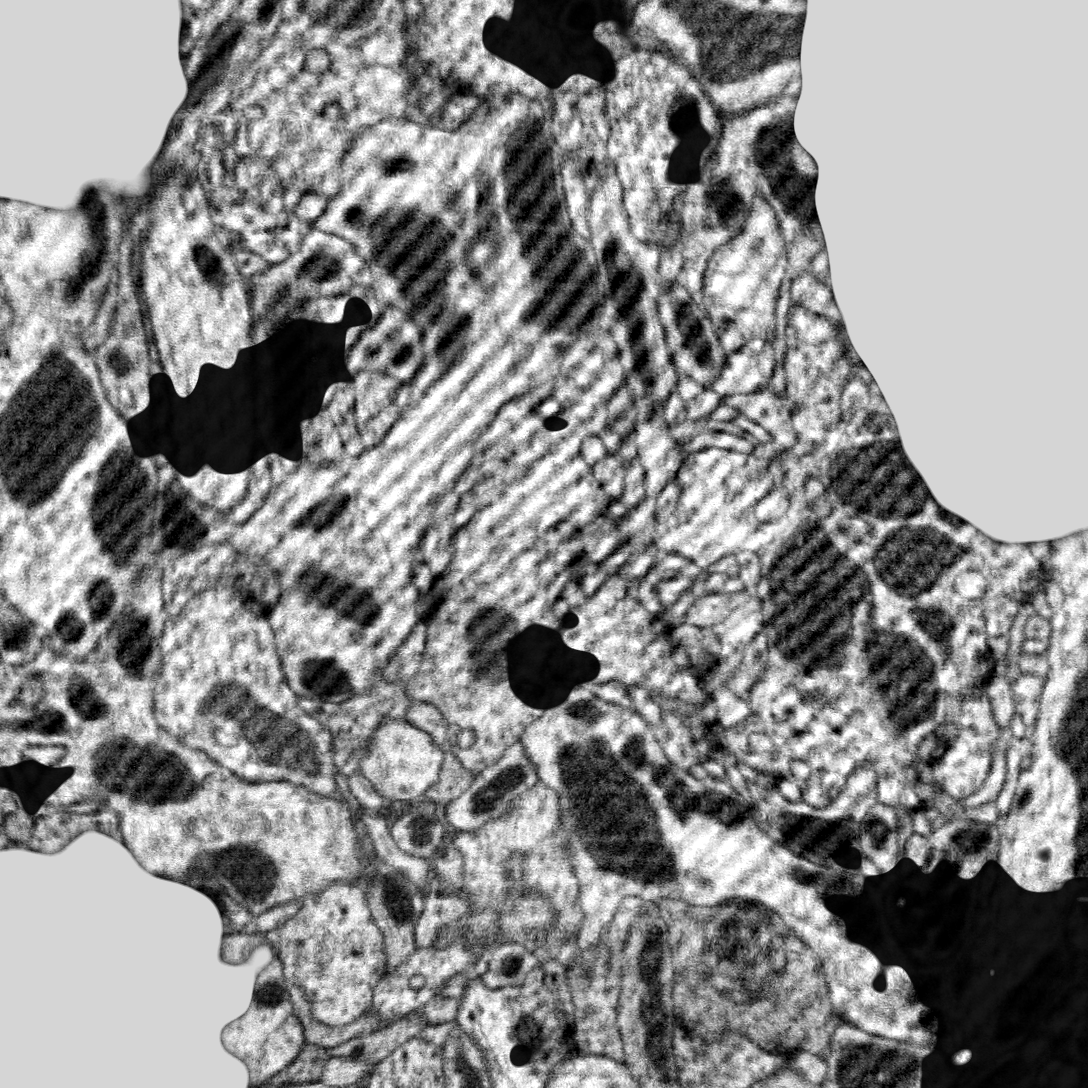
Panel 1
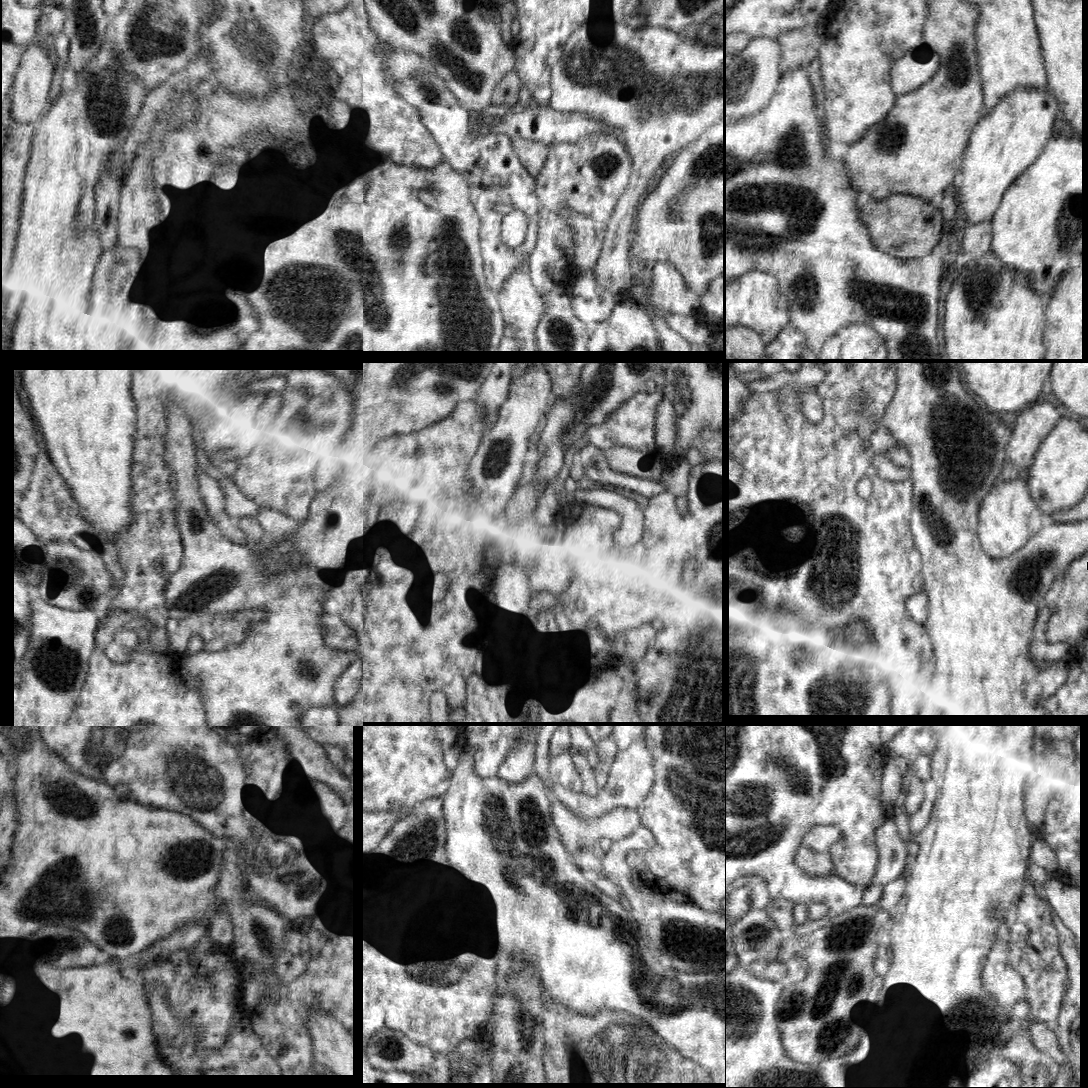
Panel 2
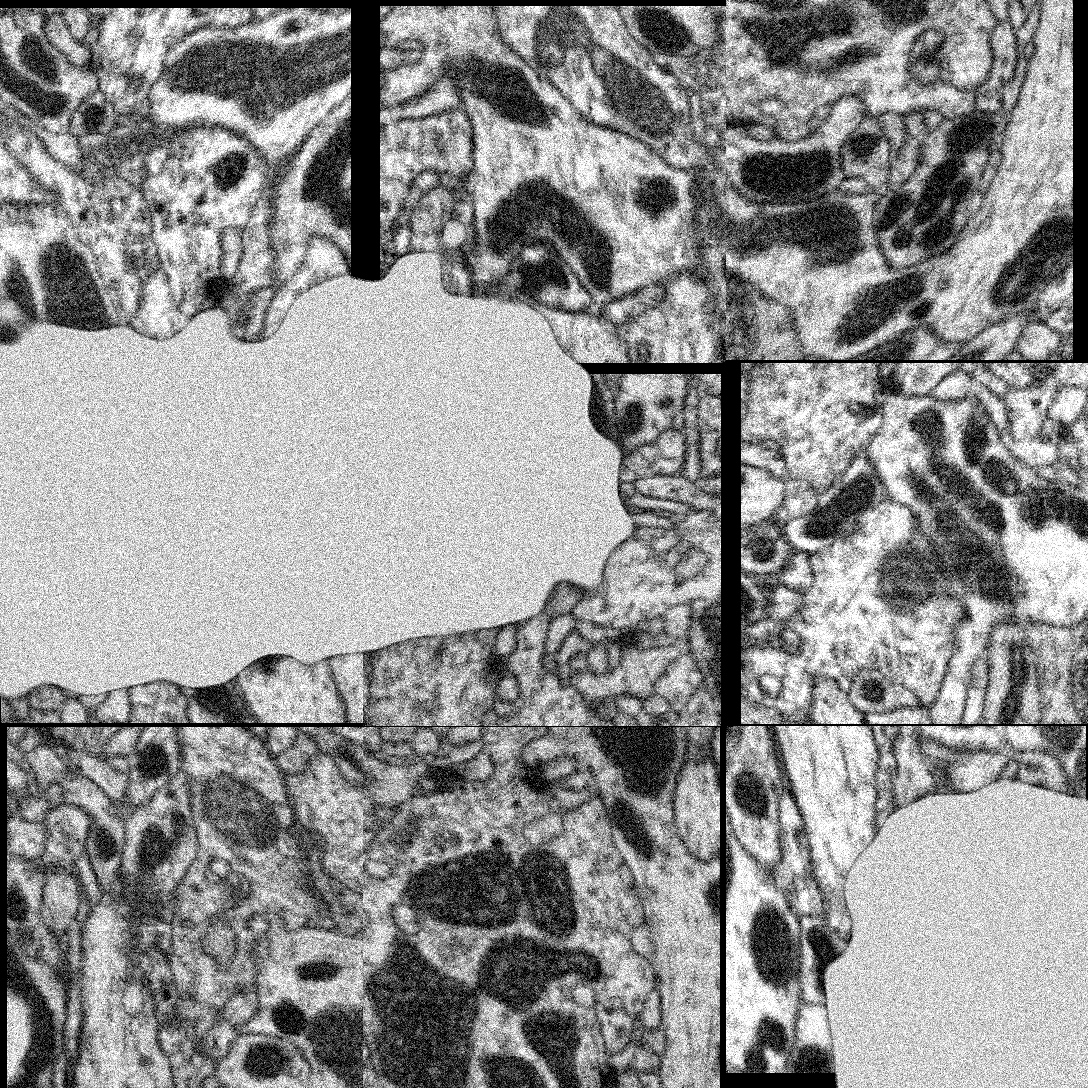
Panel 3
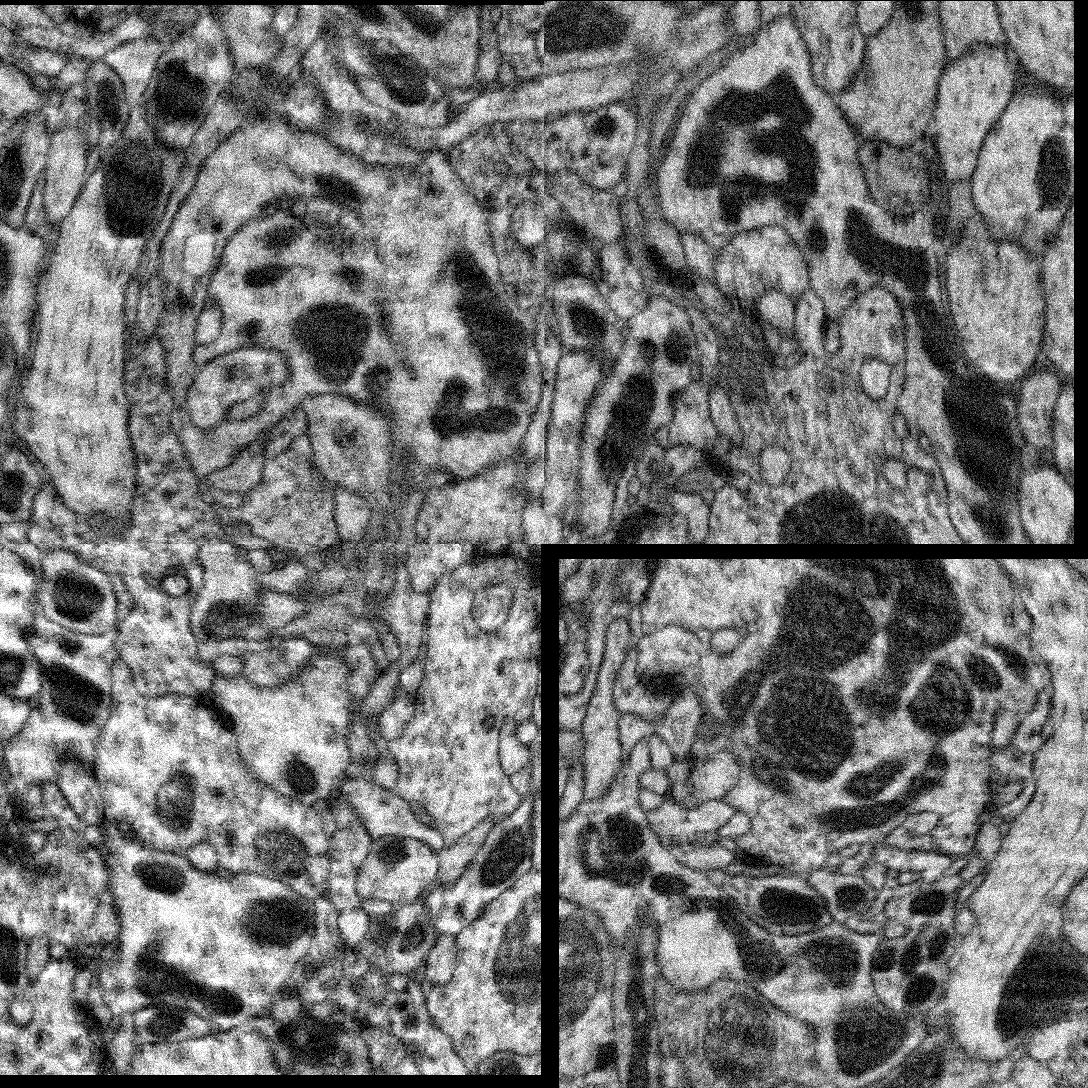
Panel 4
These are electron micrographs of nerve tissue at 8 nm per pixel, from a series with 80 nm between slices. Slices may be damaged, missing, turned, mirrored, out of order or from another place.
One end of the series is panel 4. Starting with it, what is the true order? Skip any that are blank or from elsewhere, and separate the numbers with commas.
4, 2, 3, 1

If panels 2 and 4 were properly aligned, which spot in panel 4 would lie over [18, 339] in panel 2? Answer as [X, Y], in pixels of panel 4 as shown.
[29, 418]

